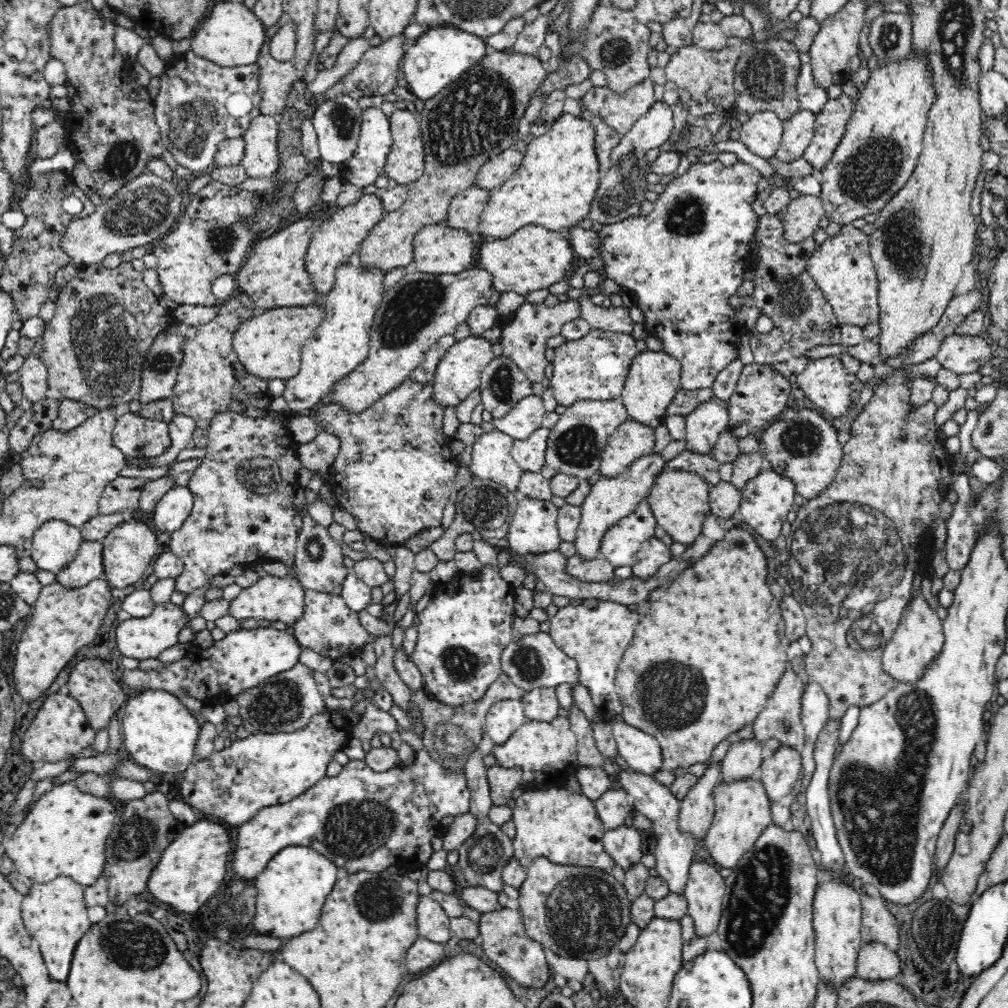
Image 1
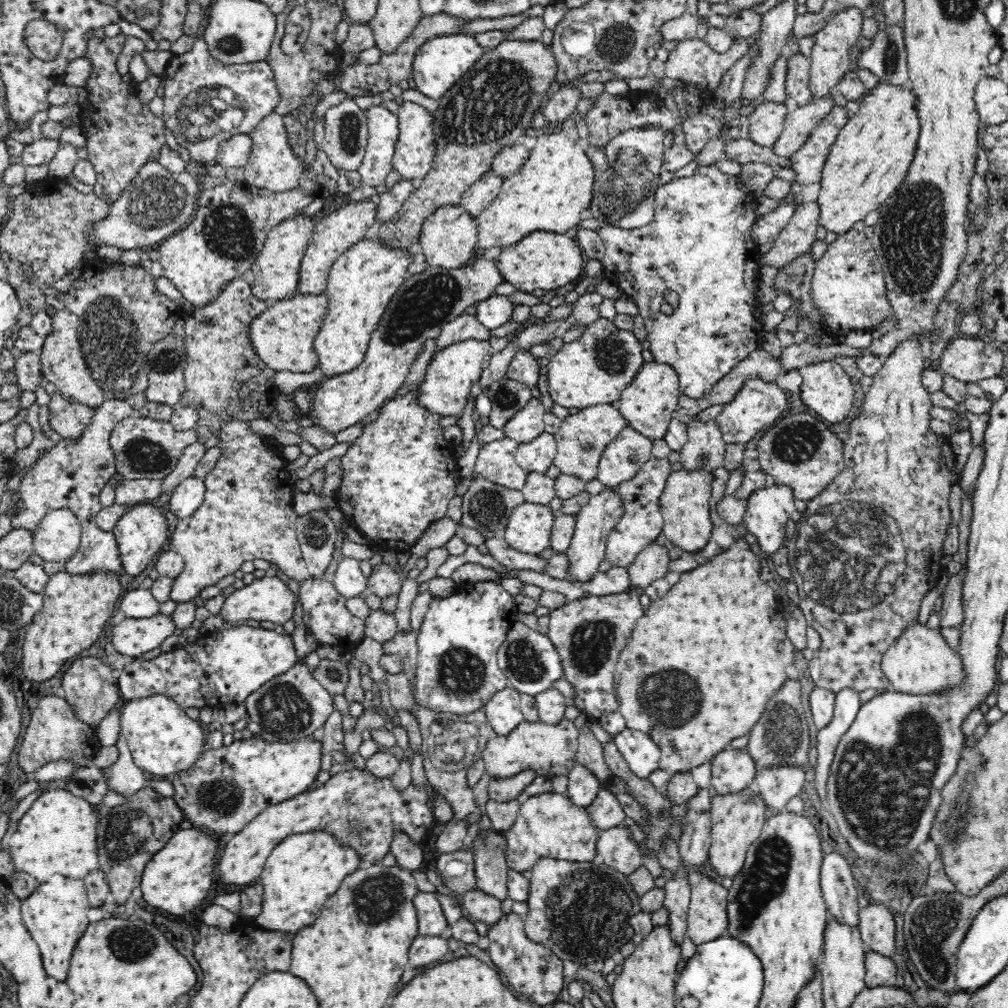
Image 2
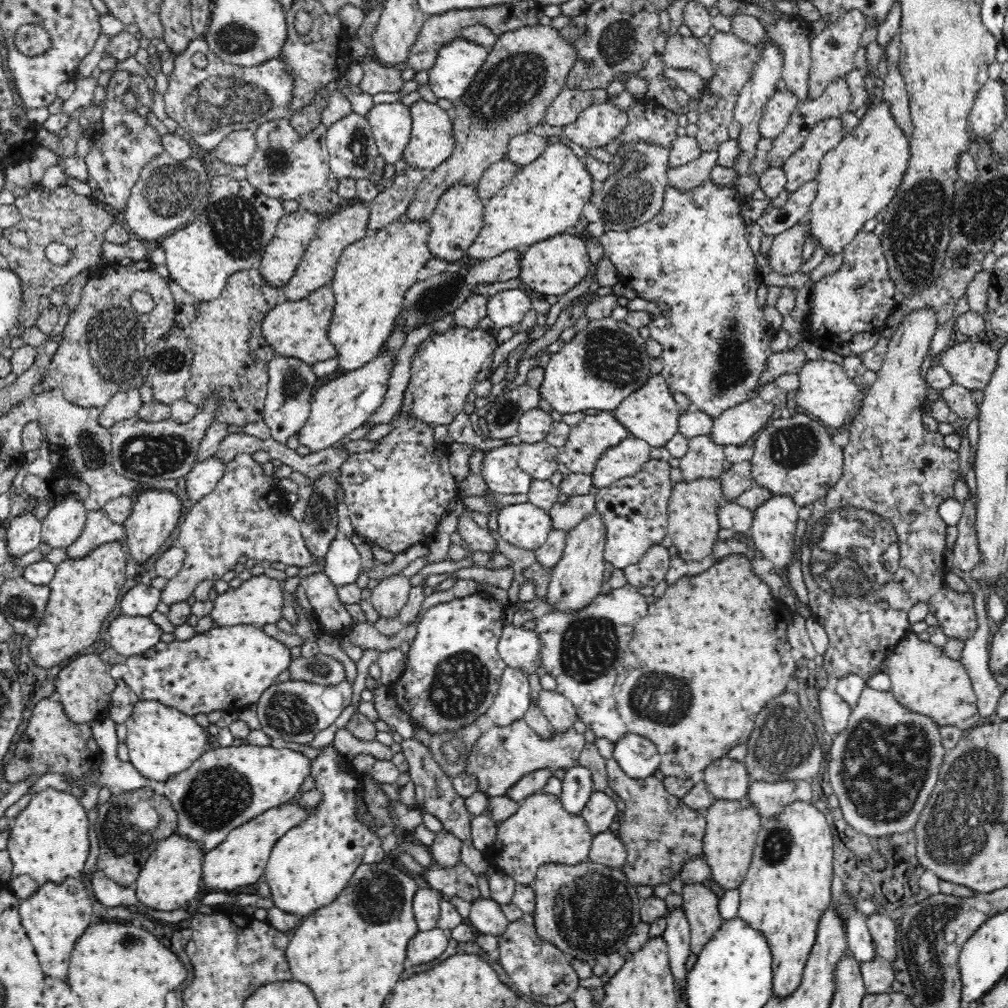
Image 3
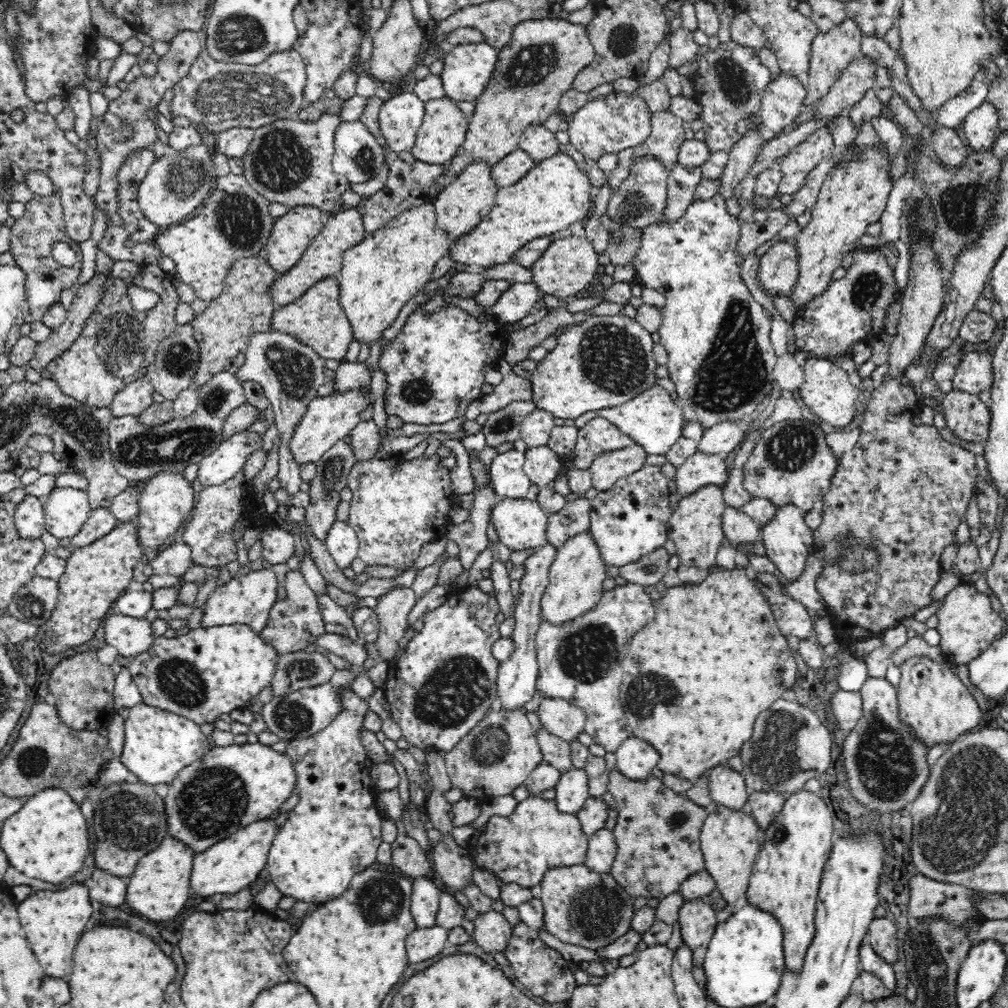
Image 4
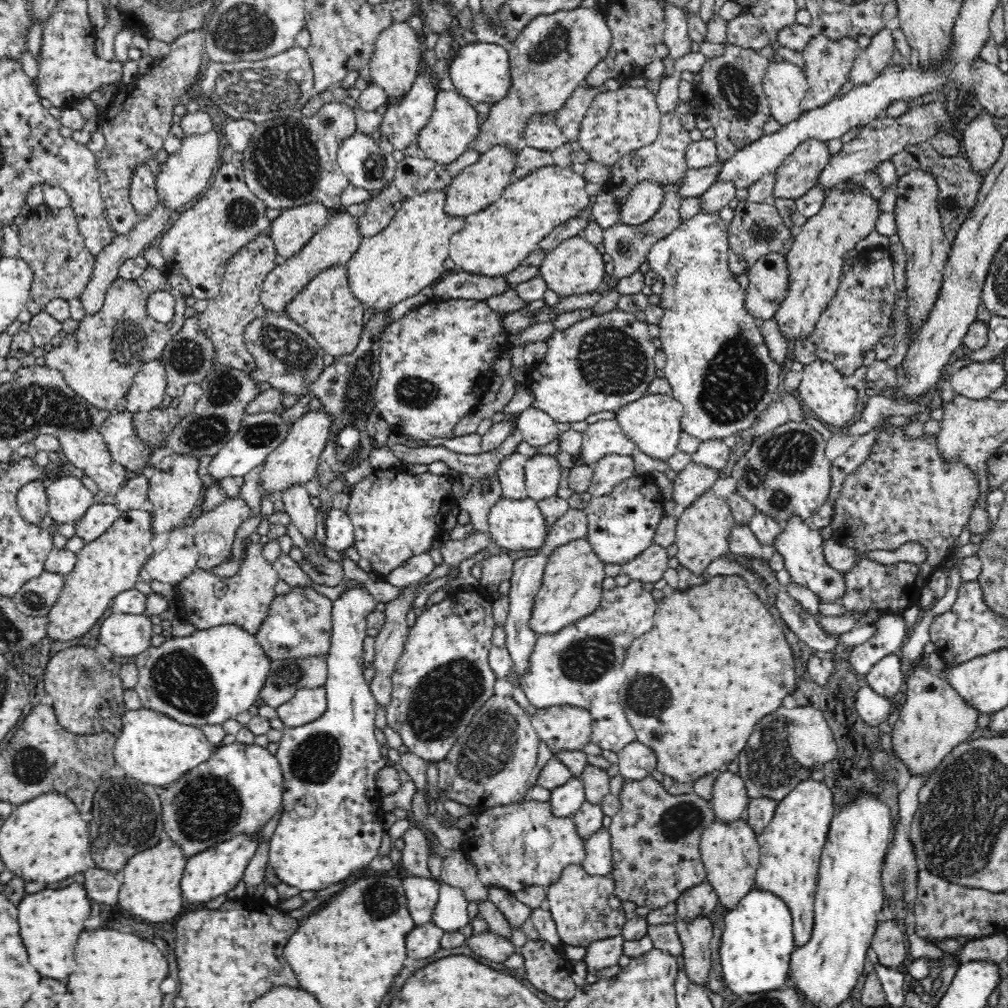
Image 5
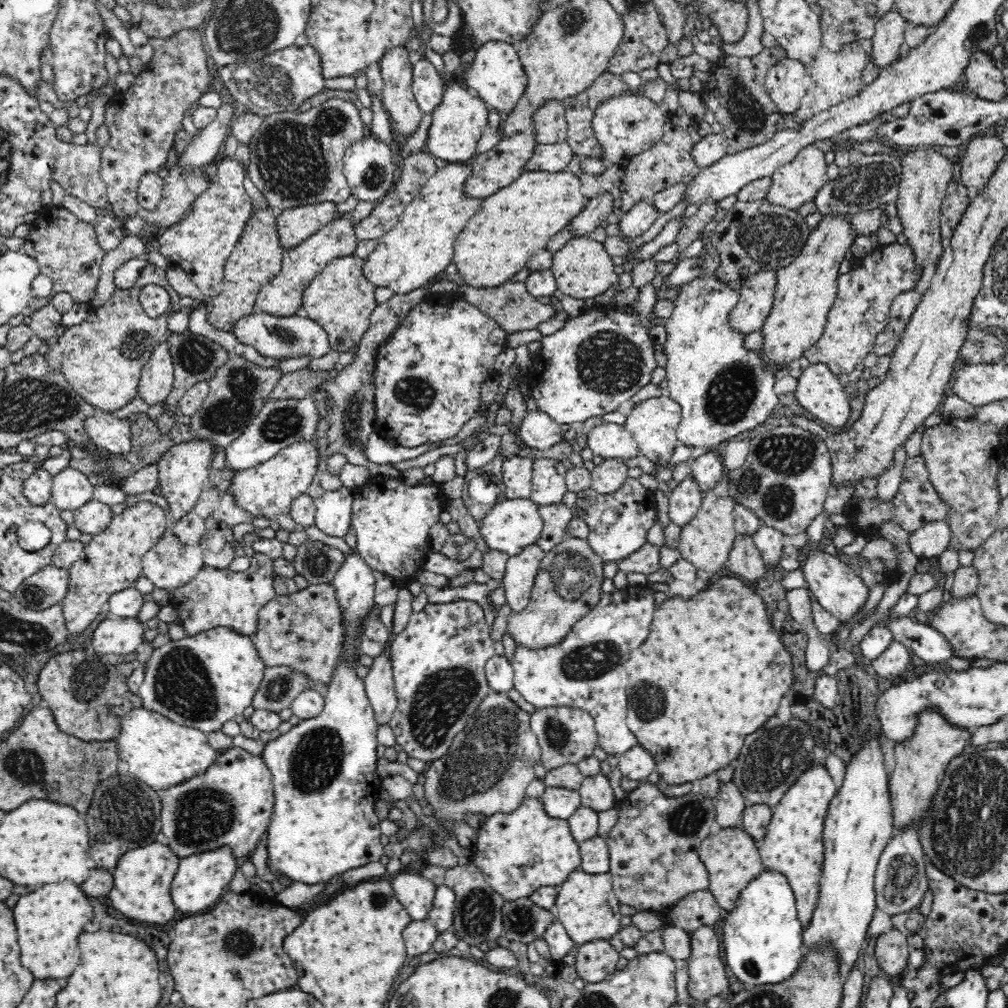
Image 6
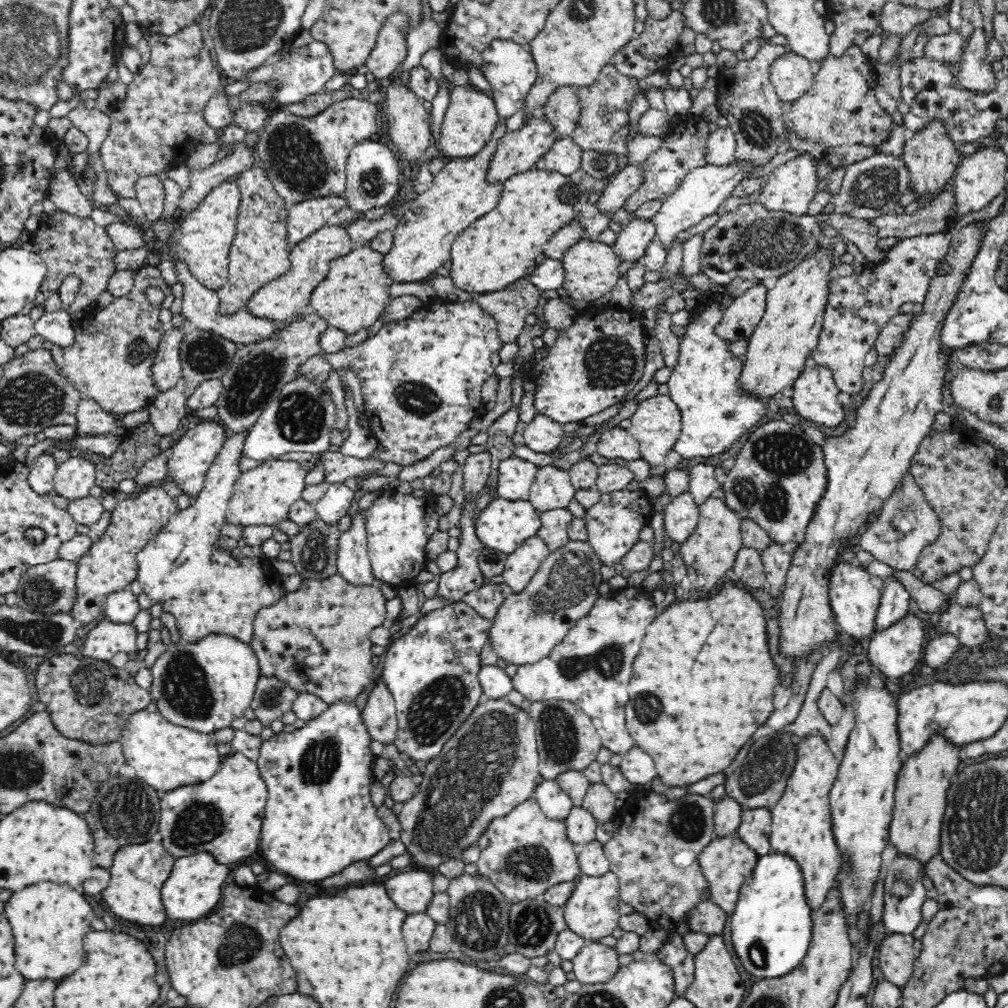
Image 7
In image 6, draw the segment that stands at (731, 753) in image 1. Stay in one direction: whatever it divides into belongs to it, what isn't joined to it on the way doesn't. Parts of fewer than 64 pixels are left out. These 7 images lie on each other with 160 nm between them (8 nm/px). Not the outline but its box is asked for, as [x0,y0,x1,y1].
[714,780,746,828]

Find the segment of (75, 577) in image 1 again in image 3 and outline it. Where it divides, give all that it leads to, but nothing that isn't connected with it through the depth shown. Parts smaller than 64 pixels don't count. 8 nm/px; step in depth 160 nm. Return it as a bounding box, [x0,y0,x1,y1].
[67,508,125,560]

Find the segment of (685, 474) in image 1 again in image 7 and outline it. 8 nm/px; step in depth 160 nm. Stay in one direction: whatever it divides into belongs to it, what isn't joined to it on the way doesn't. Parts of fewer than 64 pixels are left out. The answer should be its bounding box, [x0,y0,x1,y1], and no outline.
[679,496,743,593]

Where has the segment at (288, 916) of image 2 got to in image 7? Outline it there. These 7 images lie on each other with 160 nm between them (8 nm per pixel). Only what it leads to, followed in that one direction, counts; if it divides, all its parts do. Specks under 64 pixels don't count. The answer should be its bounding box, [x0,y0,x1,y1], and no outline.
[257,513,392,882]

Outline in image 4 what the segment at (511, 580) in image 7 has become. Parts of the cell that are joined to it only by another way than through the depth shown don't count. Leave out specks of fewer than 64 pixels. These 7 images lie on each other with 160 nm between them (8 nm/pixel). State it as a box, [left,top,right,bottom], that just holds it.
[497,543,558,709]

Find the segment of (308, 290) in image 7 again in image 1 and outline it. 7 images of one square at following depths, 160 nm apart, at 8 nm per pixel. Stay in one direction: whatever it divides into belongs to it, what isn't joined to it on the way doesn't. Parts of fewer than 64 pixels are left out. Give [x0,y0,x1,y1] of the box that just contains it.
[305,194,385,295]

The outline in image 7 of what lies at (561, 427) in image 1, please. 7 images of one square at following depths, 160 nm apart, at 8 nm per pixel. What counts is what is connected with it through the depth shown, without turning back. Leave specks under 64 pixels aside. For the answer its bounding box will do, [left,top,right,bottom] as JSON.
[596,427,642,460]

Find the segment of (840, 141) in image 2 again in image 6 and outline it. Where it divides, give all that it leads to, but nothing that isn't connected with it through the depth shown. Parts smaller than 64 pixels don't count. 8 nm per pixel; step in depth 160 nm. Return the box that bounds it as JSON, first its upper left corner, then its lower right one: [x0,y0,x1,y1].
[760,212,858,372]

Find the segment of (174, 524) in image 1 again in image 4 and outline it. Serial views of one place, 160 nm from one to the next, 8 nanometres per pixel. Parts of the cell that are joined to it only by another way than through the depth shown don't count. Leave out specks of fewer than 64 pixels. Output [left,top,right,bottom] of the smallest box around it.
[196,429,262,487]

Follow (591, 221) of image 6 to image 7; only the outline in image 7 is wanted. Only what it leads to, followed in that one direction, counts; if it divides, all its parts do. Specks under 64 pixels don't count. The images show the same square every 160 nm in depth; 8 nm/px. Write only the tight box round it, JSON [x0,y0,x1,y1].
[595,165,642,216]

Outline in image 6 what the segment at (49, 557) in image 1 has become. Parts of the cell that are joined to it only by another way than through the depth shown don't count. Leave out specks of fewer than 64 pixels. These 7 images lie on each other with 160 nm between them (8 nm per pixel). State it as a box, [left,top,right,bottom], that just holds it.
[51,467,93,511]

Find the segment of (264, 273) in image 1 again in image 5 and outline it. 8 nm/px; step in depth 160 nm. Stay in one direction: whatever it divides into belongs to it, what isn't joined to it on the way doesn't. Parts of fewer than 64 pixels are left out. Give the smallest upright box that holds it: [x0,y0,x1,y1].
[268,203,328,261]

